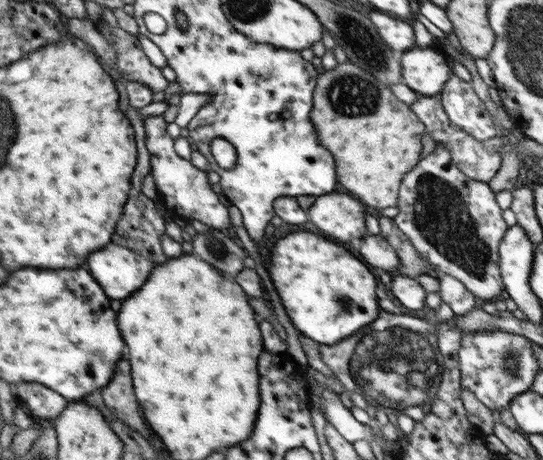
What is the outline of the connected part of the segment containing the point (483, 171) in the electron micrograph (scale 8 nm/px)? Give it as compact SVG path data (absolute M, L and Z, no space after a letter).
M438 95L417 96L417 99L409 106L412 107L413 114L416 114L417 118L424 123L425 132L431 136L431 140L435 142L436 146L440 144L442 148L449 152L452 162L464 172L465 176L482 183L489 182L493 178L501 162L501 156L497 152L497 148L501 146L499 135L485 141L474 139L472 135L461 130L447 118Z

